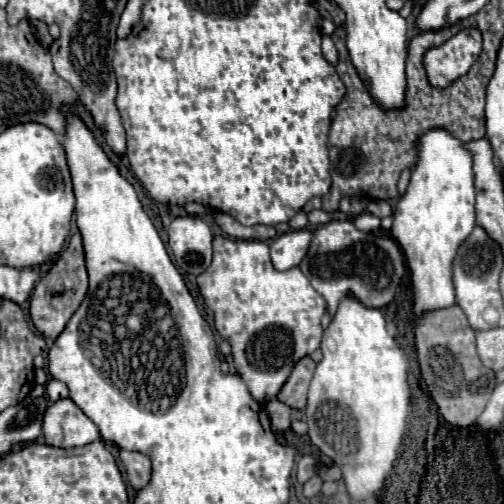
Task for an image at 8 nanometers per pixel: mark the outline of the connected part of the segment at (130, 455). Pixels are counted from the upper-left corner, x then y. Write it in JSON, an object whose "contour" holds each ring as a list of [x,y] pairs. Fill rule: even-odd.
{"contour":[[[120,450],[120,460],[122,460],[124,468],[126,468],[126,474],[128,474],[128,480],[130,480],[132,488],[136,492],[142,490],[150,482],[150,474],[152,474],[150,458],[140,454],[140,452]]]}

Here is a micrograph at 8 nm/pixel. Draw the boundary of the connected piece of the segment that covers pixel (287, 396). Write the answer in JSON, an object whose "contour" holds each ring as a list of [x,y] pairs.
{"contour":[[[310,356],[300,358],[300,362],[296,362],[290,378],[286,380],[286,384],[282,386],[282,390],[276,398],[282,400],[284,404],[288,404],[290,408],[304,408],[314,368],[316,368],[316,364]]]}

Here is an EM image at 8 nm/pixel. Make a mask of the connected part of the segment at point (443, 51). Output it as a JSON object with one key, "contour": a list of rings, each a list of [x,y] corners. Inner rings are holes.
{"contour":[[[462,30],[438,48],[424,54],[424,66],[432,86],[444,88],[464,76],[482,50],[480,30]]]}

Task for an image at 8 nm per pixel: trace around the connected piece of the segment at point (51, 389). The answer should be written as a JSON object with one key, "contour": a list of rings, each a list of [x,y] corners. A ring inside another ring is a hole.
{"contour":[[[50,380],[46,384],[46,392],[48,392],[50,402],[56,402],[56,400],[68,396],[68,386],[64,382],[60,382],[60,380]]]}

